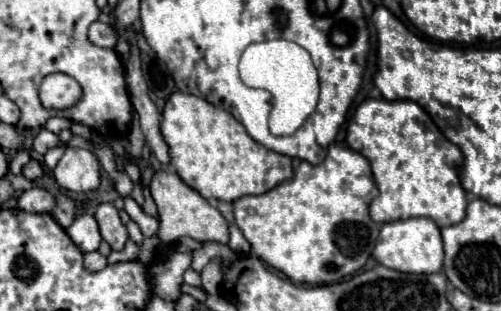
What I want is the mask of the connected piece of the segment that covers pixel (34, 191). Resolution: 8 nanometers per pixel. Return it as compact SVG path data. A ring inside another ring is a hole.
M32 187L28 191L22 193L22 197L16 199L16 207L22 211L30 211L30 213L50 213L52 207L54 207L54 195L50 195L48 191L44 189L38 189L38 187Z

